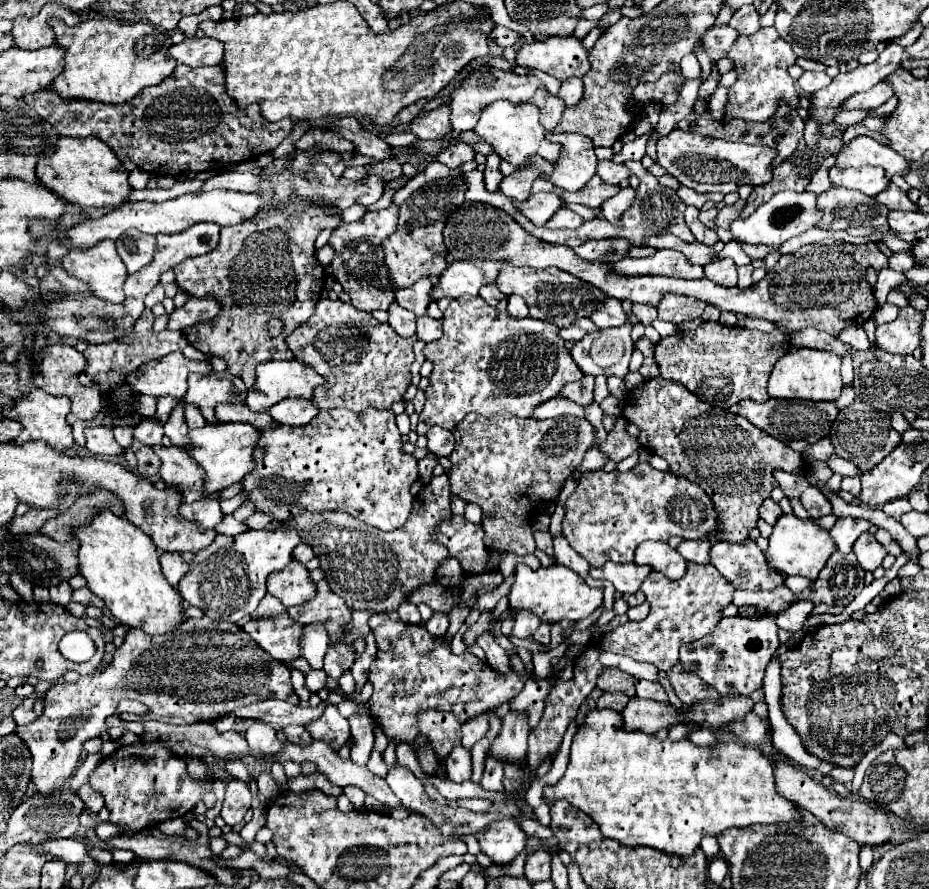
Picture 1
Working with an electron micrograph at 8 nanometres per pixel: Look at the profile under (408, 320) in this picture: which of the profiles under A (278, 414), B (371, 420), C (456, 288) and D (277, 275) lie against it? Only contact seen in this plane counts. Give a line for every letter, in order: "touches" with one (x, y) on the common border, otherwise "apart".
A: touches (399, 334)
B: apart
C: apart
D: apart

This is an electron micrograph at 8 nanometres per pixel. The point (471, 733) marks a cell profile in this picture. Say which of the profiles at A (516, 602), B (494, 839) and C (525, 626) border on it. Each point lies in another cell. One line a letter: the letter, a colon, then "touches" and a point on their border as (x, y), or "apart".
A: apart
B: apart
C: apart

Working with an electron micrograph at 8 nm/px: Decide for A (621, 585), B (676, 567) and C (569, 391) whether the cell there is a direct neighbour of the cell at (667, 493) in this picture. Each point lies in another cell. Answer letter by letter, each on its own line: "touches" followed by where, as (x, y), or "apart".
A: touches (615, 562)
B: touches (644, 541)
C: apart

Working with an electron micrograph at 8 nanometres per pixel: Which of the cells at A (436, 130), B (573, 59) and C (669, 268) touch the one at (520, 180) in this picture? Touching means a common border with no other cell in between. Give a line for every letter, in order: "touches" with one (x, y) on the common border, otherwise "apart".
A: apart
B: apart
C: apart

